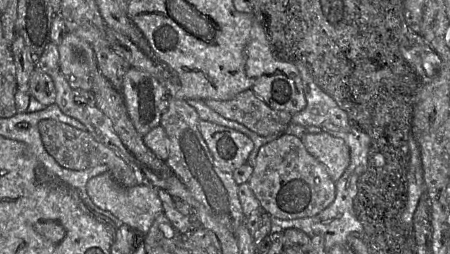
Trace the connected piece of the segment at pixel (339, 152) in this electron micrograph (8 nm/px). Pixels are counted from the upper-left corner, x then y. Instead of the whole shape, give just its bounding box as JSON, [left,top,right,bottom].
[301,131,350,182]

